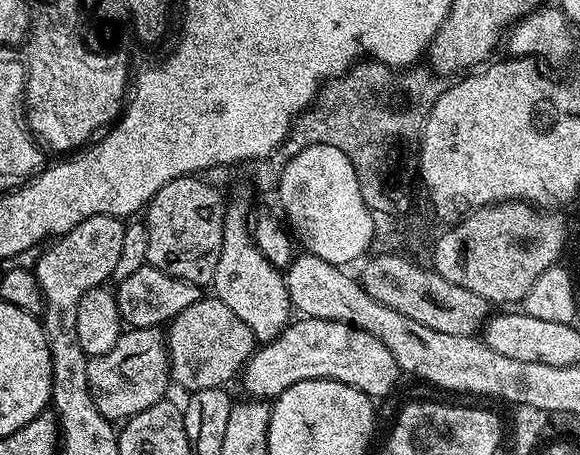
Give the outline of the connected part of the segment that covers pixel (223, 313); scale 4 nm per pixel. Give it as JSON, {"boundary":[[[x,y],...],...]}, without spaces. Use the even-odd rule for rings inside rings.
{"boundary":[[[201,296],[190,308],[178,312],[178,316],[167,323],[166,341],[168,344],[168,373],[171,381],[176,382],[185,392],[193,392],[200,389],[218,389],[227,387],[232,377],[239,375],[248,359],[256,353],[258,343],[254,332],[242,322],[226,306],[222,300],[215,296]]]}

